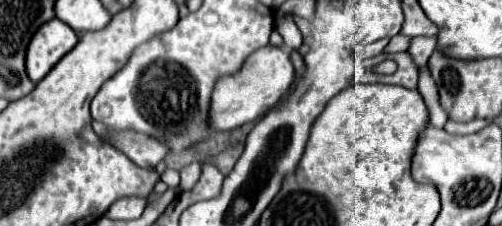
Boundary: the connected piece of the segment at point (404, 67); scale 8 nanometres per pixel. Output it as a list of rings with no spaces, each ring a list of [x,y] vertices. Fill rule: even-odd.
[[[381,53],[381,55],[373,57],[373,59],[367,59],[363,63],[363,67],[365,67],[363,83],[385,83],[385,85],[401,85],[405,89],[417,89],[419,73],[417,73],[417,67],[415,67],[415,63],[413,63],[409,53],[395,53],[395,55]],[[385,59],[393,59],[399,65],[397,73],[393,73],[393,75],[375,75],[371,71],[371,67],[381,63],[381,61],[385,61]]]

